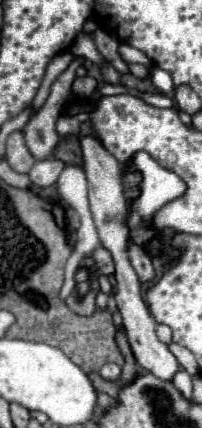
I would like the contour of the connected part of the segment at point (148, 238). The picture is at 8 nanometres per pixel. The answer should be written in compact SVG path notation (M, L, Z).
M138 152L138 154L134 156L134 160L124 166L124 170L138 170L138 172L142 172L142 184L140 184L140 192L142 192L142 194L138 196L138 200L132 202L132 208L128 210L132 236L134 236L134 240L138 240L138 244L146 246L152 254L160 254L160 244L154 240L154 230L148 228L146 224L152 222L152 216L154 216L154 212L158 212L158 208L162 208L162 206L168 204L170 200L182 196L184 190L186 190L186 184L182 182L182 178L180 178L178 174L174 174L172 170L162 168L162 166L160 166L150 154L146 154L146 152Z

